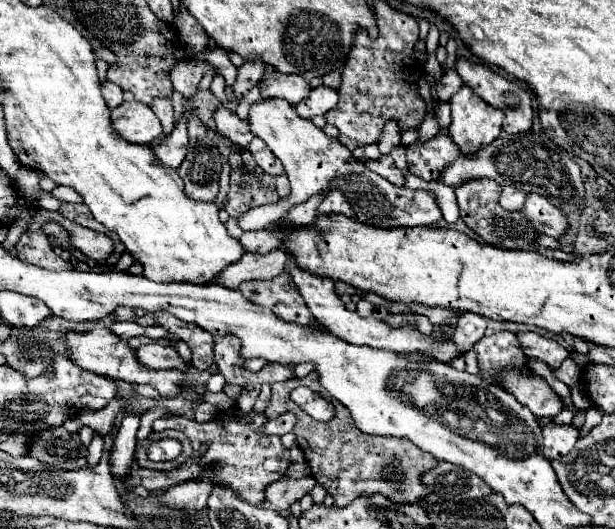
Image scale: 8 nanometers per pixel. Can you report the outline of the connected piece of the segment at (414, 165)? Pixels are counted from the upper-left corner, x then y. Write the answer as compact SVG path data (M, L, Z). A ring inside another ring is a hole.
M442 127L436 137L428 139L428 141L414 141L412 145L406 147L406 155L408 155L408 167L414 175L426 179L426 181L434 181L434 177L438 177L442 165L454 161L460 151L456 149L448 127Z

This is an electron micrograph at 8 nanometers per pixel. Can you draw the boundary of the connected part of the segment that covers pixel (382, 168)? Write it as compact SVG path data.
M382 155L382 157L380 157L380 159L376 159L376 161L366 159L366 161L364 161L364 165L366 165L370 171L378 173L380 177L388 179L390 183L394 183L394 185L398 185L398 187L404 183L404 179L402 179L402 171L394 165L394 161L392 161L392 157L390 157L390 155Z

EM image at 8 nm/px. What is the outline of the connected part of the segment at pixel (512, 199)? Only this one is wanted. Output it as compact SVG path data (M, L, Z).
M502 187L500 191L500 199L498 203L506 209L506 211L518 211L522 201L526 201L526 193L524 191L518 191L514 187Z

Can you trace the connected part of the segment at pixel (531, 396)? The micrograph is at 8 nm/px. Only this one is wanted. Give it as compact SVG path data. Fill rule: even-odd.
M506 373L502 385L536 417L556 417L564 405L562 399L548 387L542 377L526 377L522 373Z

